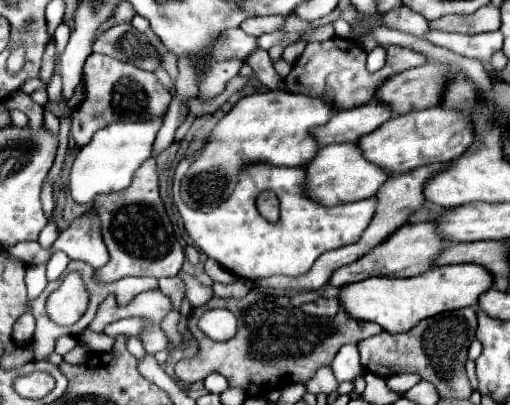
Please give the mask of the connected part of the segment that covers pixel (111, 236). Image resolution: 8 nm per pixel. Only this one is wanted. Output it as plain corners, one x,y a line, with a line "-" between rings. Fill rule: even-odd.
149,158
133,176
133,184
121,192
109,196
97,196
95,210
103,222
101,232
105,246
109,250
109,262
95,270
95,278
101,282
113,282
125,276
175,276
179,274
185,254
181,244
175,240
171,222
165,214
163,202
159,198
157,166

